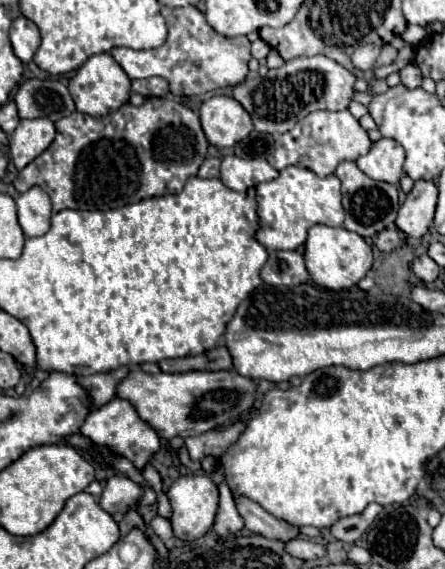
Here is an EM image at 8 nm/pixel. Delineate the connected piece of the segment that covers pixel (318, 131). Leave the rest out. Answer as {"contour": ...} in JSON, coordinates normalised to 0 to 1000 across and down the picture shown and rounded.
{"contour":[[[708,195],[672,213],[654,230],[627,237],[618,248],[618,297],[631,301],[645,290],[699,297],[703,304],[735,311],[748,308],[766,283],[798,283],[834,262],[834,244],[807,213],[780,195]]]}

